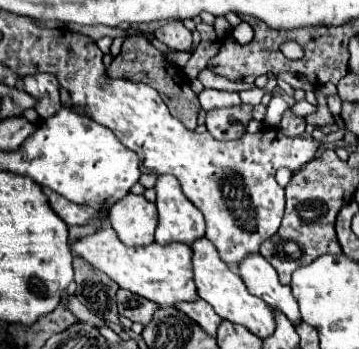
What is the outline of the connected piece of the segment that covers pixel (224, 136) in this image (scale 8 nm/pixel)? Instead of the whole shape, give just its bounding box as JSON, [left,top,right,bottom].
[206,104,252,140]

